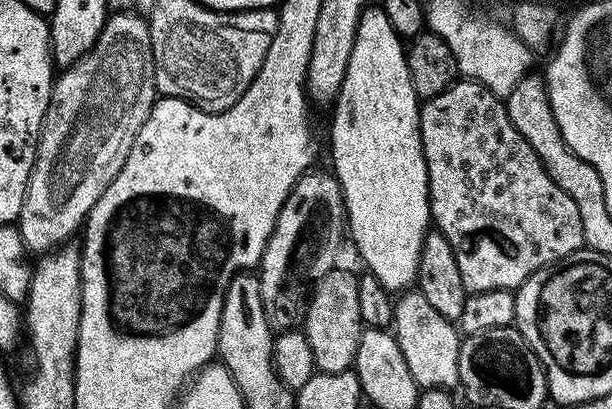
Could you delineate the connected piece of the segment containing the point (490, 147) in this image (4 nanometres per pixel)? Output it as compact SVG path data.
M459 78L443 93L424 99L419 109L419 133L427 163L431 218L434 227L439 227L440 234L457 252L461 282L465 282L468 293L514 290L537 270L558 265L569 254L584 247L577 202L549 178L533 146L529 146L529 142L517 134L517 126L509 122L506 103L485 86Z

